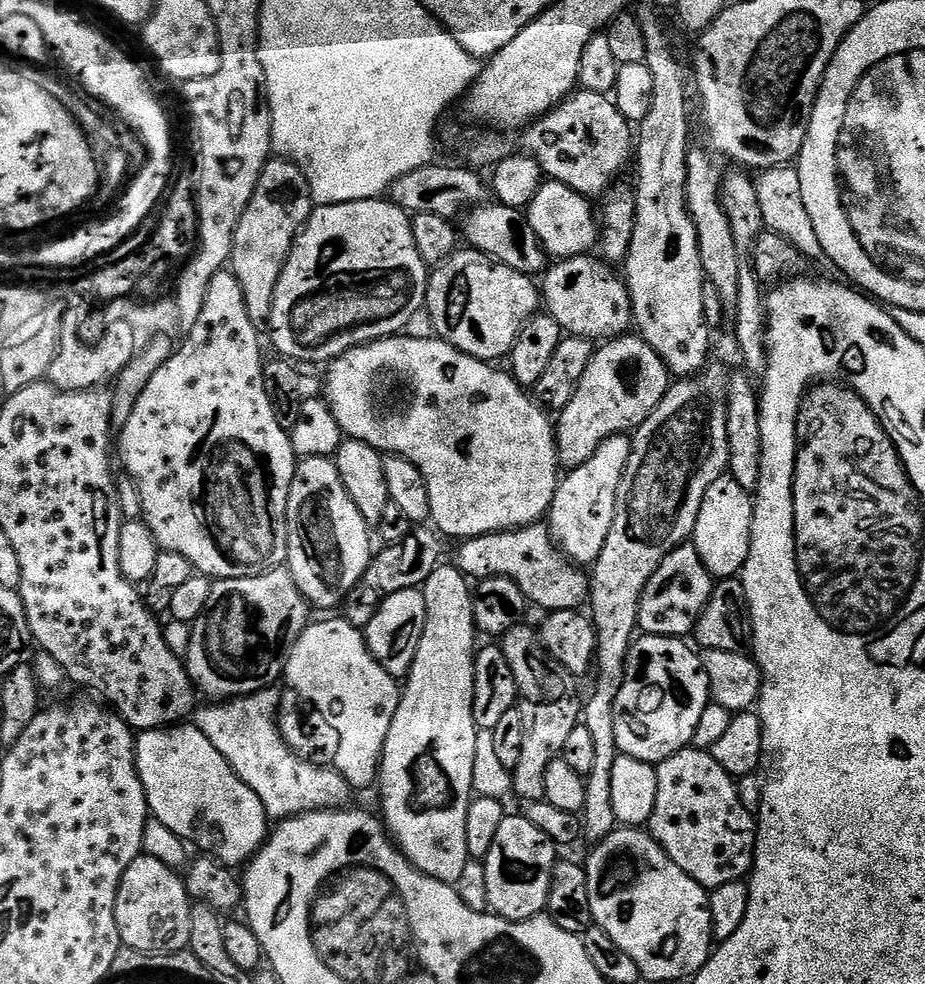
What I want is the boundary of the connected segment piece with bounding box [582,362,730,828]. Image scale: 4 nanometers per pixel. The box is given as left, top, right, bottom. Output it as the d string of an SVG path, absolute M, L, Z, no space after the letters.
M712 362L691 378L677 379L650 418L631 437L632 453L618 486L614 526L610 526L606 546L602 546L602 554L590 568L590 619L596 629L597 676L592 693L587 693L582 704L582 723L594 741L594 770L584 781L586 802L582 812L588 817L582 820L583 827L595 826L592 816L605 816L609 822L616 819L610 802L610 774L618 755L614 742L614 698L624 677L628 647L638 632L636 619L642 590L664 559L691 537L710 482L725 475L729 375L729 369Z

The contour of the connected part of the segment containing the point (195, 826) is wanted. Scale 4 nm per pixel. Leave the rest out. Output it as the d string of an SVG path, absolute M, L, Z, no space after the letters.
M184 722L179 726L150 728L141 731L136 736L136 769L140 775L144 793L148 799L149 813L158 822L162 822L162 826L170 826L170 830L174 830L174 834L178 834L181 840L187 842L189 845L197 844L200 847L199 851L201 853L211 856L213 860L219 860L221 864L229 866L240 864L239 866L244 866L264 847L270 835L270 821L268 815L264 813L264 807L258 798L258 794L254 794L254 790L250 790L250 786L246 786L246 782L242 782L242 778L238 778L238 774L234 774L234 770L228 765L226 758L222 758L222 754L218 754L218 750L214 750L214 742L210 742L210 738L206 738L206 734L202 734L200 728L193 726L191 723Z

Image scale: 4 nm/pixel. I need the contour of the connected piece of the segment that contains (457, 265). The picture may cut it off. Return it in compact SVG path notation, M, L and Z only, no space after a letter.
M457 250L428 278L426 307L436 327L436 336L459 352L465 352L479 360L500 362L496 360L503 356L505 359L511 353L522 326L530 317L537 315L541 304L542 292L533 277L523 276L518 270L510 270L510 266L491 260L484 252Z

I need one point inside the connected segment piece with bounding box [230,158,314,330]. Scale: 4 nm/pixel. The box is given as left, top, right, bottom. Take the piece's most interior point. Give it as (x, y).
(282, 202)

